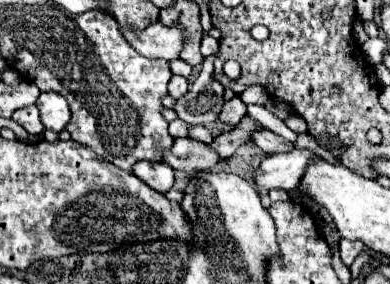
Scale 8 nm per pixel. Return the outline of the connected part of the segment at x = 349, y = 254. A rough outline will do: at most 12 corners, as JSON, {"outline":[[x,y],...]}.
{"outline":[[339,242],[341,260],[351,266],[361,250],[361,242]]}

